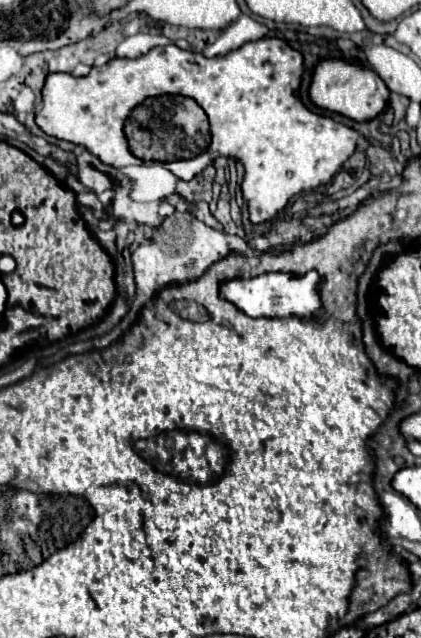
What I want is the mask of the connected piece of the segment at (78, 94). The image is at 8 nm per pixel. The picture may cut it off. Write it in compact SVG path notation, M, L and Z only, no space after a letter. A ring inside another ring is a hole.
M262 38L262 40L246 42L238 50L232 50L224 56L216 56L212 60L204 58L200 52L180 50L178 46L168 44L168 46L152 48L148 54L140 58L132 58L132 60L112 58L104 66L92 66L90 74L82 78L76 78L72 74L48 74L42 88L42 110L36 114L36 124L48 136L80 144L90 154L100 158L104 164L122 168L128 164L140 164L140 160L128 152L128 144L122 132L128 112L150 96L180 94L180 96L192 98L202 106L202 110L210 118L212 142L208 150L202 152L200 156L189 160L168 162L166 168L180 180L188 182L194 176L198 176L202 168L210 164L216 156L238 158L246 170L240 185L242 196L248 204L250 222L258 226L258 224L272 222L280 212L284 212L292 196L304 190L316 188L320 184L326 184L328 178L332 178L336 170L354 154L356 142L360 138L356 130L332 118L314 114L300 104L294 92L300 84L302 72L304 72L302 54L278 38Z

